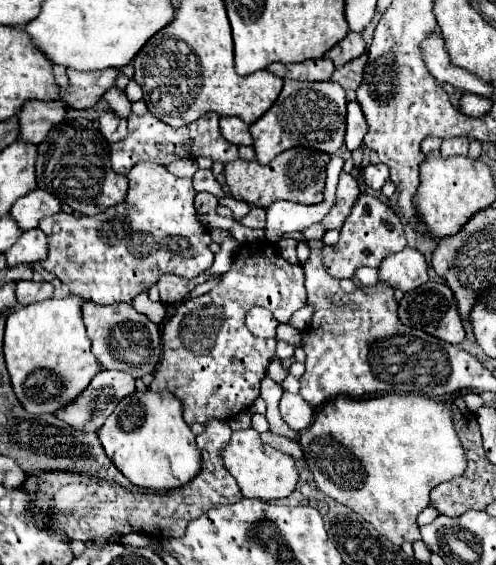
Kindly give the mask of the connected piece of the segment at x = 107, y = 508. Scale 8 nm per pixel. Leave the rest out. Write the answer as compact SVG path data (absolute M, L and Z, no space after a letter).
M211 420L205 424L205 430L197 436L197 444L203 456L201 472L183 488L171 490L167 494L133 494L111 482L95 482L93 478L67 474L67 472L45 472L29 476L23 484L25 490L33 496L31 510L35 514L49 514L57 520L57 528L65 532L71 540L89 542L97 536L129 534L139 532L153 538L171 538L183 536L191 520L199 518L207 510L219 504L235 504L243 498L235 478L225 470L219 448L229 442L231 426L227 420Z

